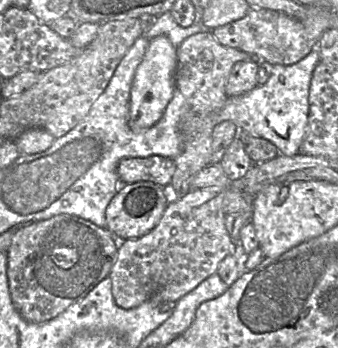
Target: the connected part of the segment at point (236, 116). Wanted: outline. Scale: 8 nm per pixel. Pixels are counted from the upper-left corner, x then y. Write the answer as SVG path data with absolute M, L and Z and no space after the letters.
M315 48L295 64L273 65L271 76L265 84L242 95L228 97L221 109L204 117L204 123L215 127L224 121L232 121L239 132L247 132L272 142L279 154L299 154L308 123L311 79L319 61L320 55Z

